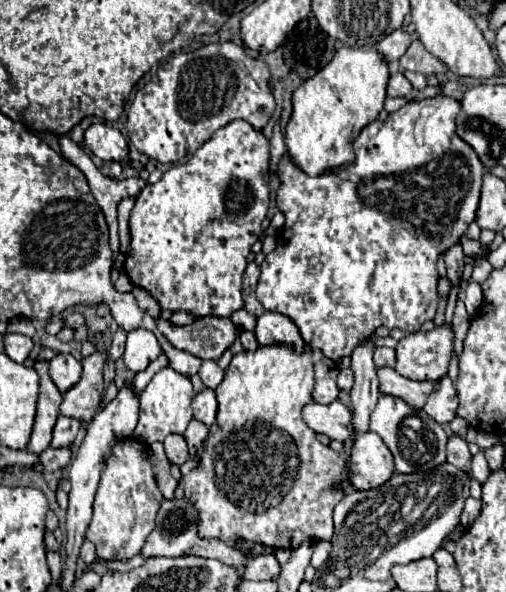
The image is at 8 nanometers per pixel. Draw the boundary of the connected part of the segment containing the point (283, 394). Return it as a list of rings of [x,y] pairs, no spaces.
[[[285,344],[259,346],[255,352],[235,354],[225,370],[225,378],[223,370],[213,360],[203,362],[199,376],[207,388],[217,388],[215,394],[219,402],[217,420],[209,428],[209,438],[199,458],[199,466],[183,478],[185,498],[191,500],[199,512],[199,536],[221,540],[227,546],[235,546],[239,540],[249,540],[259,542],[261,546],[285,550],[295,550],[307,540],[331,540],[333,508],[347,494],[339,486],[345,478],[347,466],[345,458],[329,446],[323,446],[315,438],[315,432],[303,422],[303,406],[313,400],[311,394],[315,386],[311,350],[305,346],[303,354],[297,354]]]

